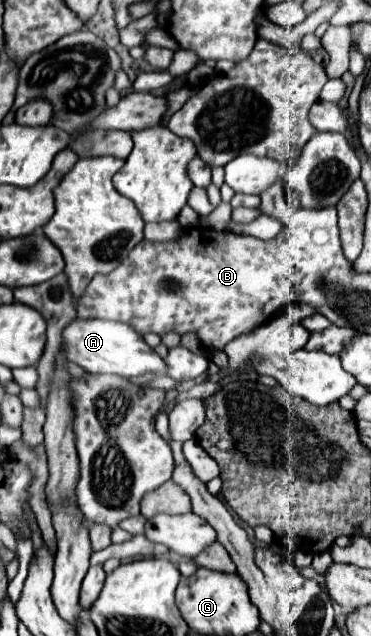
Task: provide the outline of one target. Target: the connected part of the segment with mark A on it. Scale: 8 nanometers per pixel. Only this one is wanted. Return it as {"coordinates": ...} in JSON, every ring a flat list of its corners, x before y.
{"coordinates":[[71,321,63,331,65,355,69,361,81,365,87,373,111,373,121,377,139,377,139,375,167,375,167,363,143,341,143,337,125,323,113,321]]}

